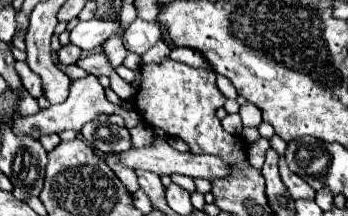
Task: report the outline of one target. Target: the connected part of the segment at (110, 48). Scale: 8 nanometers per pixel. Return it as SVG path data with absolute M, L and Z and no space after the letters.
M122 34L112 36L112 40L106 40L106 44L102 46L102 50L104 50L104 54L108 54L110 64L114 68L120 66L124 62L124 58L126 58L126 48L122 46Z

